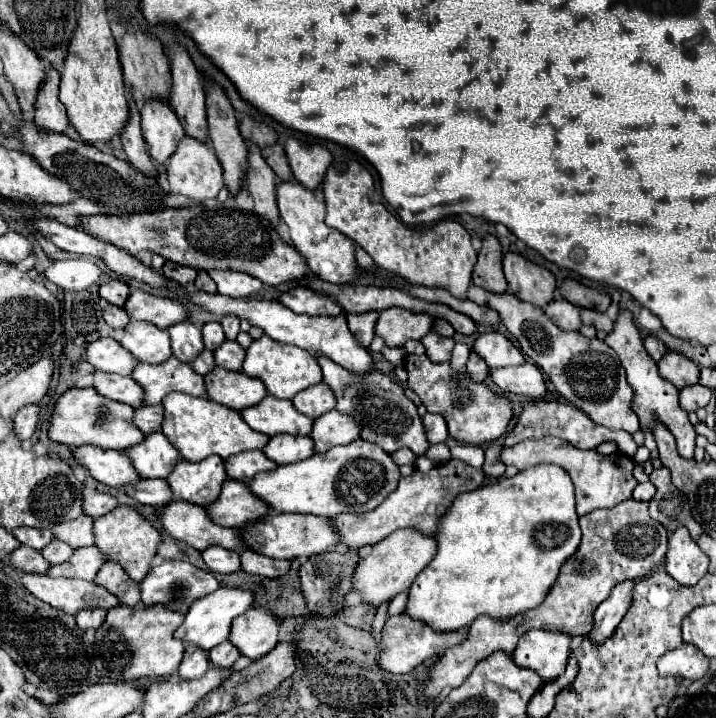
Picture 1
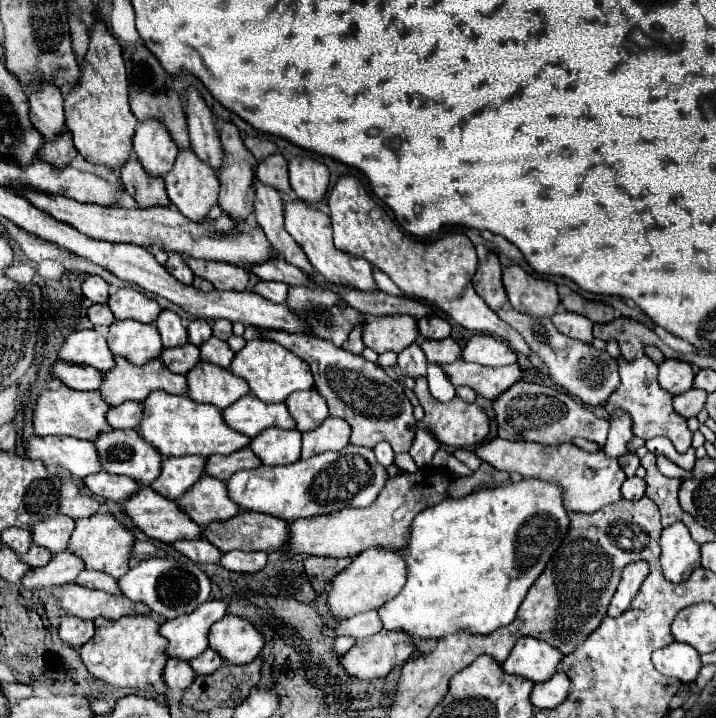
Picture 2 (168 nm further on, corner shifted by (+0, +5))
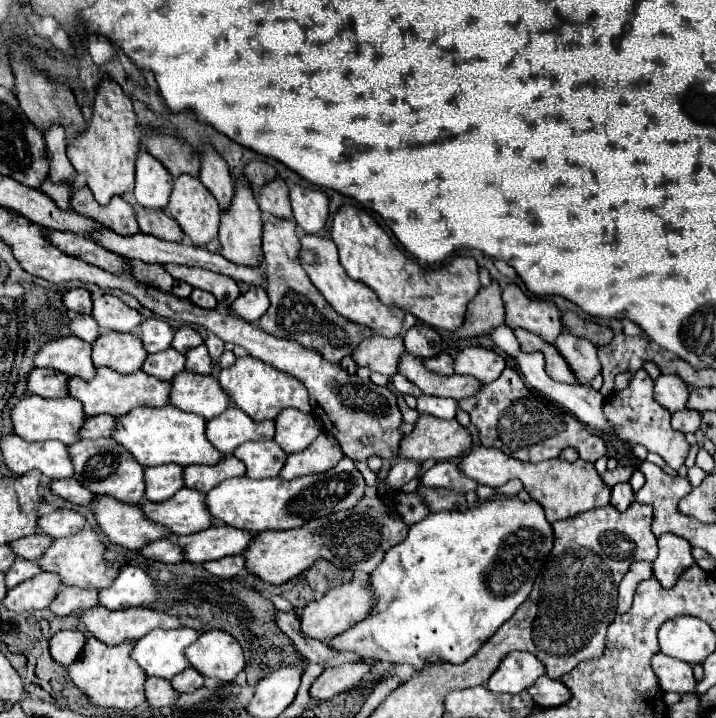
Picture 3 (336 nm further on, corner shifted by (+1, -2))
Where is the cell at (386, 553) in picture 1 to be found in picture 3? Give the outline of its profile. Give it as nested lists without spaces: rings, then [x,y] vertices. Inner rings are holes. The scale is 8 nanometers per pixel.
[[[352,580],[340,588],[332,588],[326,592],[320,600],[312,600],[304,606],[302,616],[300,616],[300,632],[306,638],[316,638],[316,640],[326,640],[332,636],[338,636],[340,632],[346,632],[354,624],[358,624],[366,614],[368,608],[372,608],[372,594],[368,592],[366,580]]]

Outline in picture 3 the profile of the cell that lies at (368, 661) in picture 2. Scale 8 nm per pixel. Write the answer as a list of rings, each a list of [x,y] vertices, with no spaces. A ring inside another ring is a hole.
[[[344,664],[344,668],[328,668],[310,686],[310,696],[316,700],[328,700],[340,692],[346,692],[348,688],[354,688],[364,672],[368,672],[366,664]]]

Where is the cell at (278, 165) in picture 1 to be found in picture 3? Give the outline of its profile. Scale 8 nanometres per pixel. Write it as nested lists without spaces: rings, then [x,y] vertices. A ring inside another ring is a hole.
[[[276,178],[270,184],[260,188],[260,210],[270,212],[276,218],[286,218],[286,220],[292,216],[288,186],[282,178]]]

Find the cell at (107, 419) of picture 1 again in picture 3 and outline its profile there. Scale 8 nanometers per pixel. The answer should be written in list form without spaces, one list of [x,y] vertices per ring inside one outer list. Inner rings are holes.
[[[24,396],[10,414],[14,434],[20,436],[26,442],[40,442],[40,440],[60,440],[66,446],[78,440],[80,424],[84,424],[84,412],[80,408],[78,400],[72,398],[56,398],[56,400],[44,400],[42,396]]]

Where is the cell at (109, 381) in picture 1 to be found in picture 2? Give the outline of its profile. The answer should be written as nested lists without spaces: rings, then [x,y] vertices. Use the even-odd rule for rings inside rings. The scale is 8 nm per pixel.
[[[57,361],[51,371],[67,387],[77,389],[77,391],[95,391],[103,383],[101,371],[91,369],[89,365],[73,365],[73,363],[67,363],[67,361]]]

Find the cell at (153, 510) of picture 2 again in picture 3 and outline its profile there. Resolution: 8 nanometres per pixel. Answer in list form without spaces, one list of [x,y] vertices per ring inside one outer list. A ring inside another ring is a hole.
[[[96,496],[96,500],[90,502],[90,510],[108,540],[126,550],[140,550],[144,544],[170,534],[164,532],[160,524],[156,526],[150,520],[144,520],[138,506],[120,504],[110,496]]]

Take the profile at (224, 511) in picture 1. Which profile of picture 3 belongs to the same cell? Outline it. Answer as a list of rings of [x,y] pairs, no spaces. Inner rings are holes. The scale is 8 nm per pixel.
[[[180,488],[170,500],[160,504],[142,500],[140,510],[148,520],[168,528],[176,536],[194,534],[212,526],[212,516],[204,508],[204,494],[192,492],[190,488]]]

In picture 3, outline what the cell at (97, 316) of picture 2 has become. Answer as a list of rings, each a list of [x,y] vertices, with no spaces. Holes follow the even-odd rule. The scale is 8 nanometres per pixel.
[[[78,314],[70,320],[70,332],[72,332],[72,336],[76,336],[84,342],[90,342],[90,344],[100,334],[100,330],[96,328],[96,322],[92,320],[92,316],[86,316],[86,314]]]

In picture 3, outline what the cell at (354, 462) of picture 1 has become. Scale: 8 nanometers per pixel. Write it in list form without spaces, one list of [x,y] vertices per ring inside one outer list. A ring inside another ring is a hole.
[[[344,456],[330,472],[296,480],[280,480],[278,476],[264,480],[252,480],[246,476],[228,478],[206,494],[206,508],[210,516],[222,524],[258,534],[264,530],[300,528],[300,524],[306,524],[308,520],[326,518],[338,510],[352,508],[364,492],[366,482],[362,474],[354,468],[354,462]]]

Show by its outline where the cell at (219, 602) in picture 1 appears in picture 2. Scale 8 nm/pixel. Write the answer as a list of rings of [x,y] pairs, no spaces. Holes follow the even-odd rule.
[[[211,599],[191,613],[165,621],[159,633],[169,639],[167,655],[181,657],[185,661],[191,661],[193,657],[201,655],[209,647],[211,625],[225,615],[227,615],[227,603]]]

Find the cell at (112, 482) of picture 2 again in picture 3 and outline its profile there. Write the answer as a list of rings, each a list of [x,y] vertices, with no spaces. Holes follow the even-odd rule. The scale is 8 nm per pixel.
[[[72,478],[52,480],[50,482],[50,490],[52,490],[52,494],[56,494],[56,496],[60,496],[64,500],[70,500],[74,504],[82,504],[82,506],[88,506],[90,500],[96,498],[96,496],[92,496],[92,492],[88,492],[88,488],[82,488]]]

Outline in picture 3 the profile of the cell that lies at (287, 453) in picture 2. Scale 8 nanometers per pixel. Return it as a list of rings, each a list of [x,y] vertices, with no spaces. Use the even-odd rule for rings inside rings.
[[[274,440],[246,442],[234,450],[234,456],[244,462],[248,478],[272,478],[284,466],[286,454]]]

